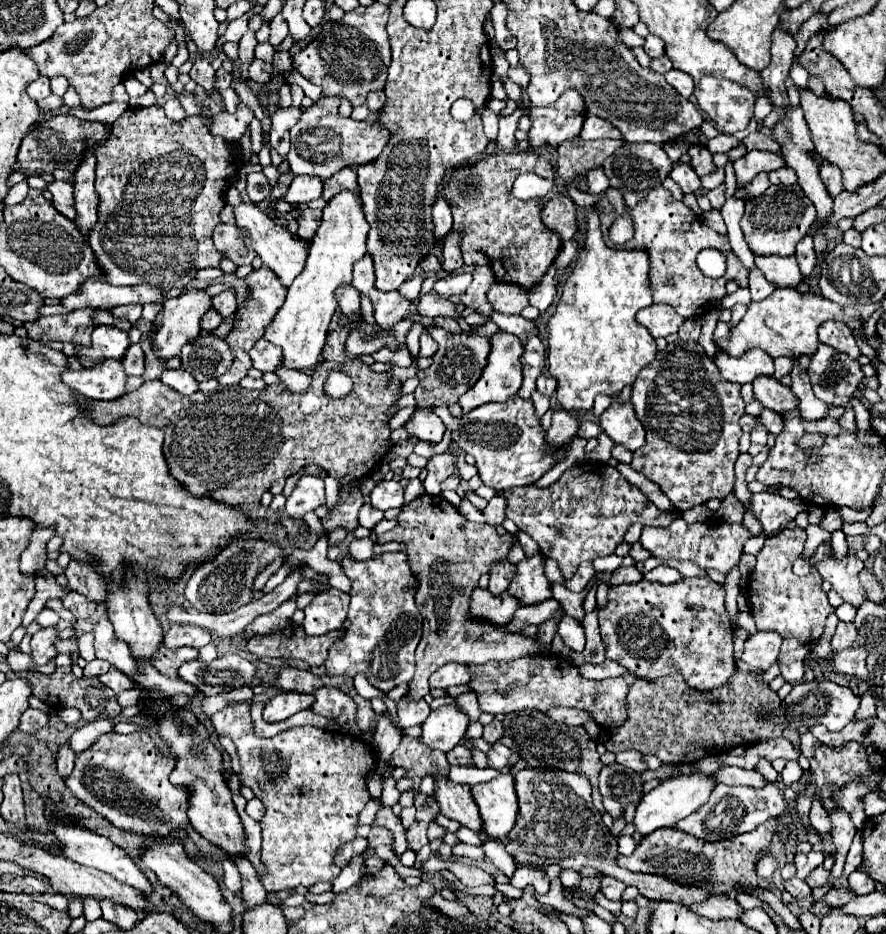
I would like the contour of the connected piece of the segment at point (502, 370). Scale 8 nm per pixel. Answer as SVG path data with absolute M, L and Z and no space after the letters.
M498 331L496 335L492 335L490 343L492 343L492 351L490 351L488 365L486 365L480 381L472 389L468 389L458 401L460 407L462 407L462 413L470 413L472 409L476 409L480 405L486 405L486 403L504 403L508 397L516 395L520 385L522 385L520 355L524 351L524 345L520 343L520 339L506 333L506 331Z

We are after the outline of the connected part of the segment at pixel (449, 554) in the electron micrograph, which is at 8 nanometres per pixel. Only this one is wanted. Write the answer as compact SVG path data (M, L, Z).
M430 495L416 497L412 503L404 505L398 515L398 527L390 533L394 541L408 547L408 565L420 581L416 607L424 619L424 633L416 647L416 673L406 697L422 699L428 695L428 677L450 661L482 665L488 661L532 657L536 653L552 655L552 649L542 649L534 637L526 637L522 633L510 635L498 625L468 619L470 593L478 587L478 579L492 569L492 561L508 557L508 551L514 545L514 537L510 533L500 537L492 525L472 523L464 519L444 497Z

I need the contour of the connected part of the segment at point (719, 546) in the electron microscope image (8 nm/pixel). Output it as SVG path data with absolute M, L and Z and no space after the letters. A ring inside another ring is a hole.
M676 519L670 527L644 527L640 543L652 555L662 559L678 559L678 561L692 561L702 569L718 569L720 573L730 573L734 565L738 565L742 547L750 537L748 529L740 523L696 523L688 525L684 519Z

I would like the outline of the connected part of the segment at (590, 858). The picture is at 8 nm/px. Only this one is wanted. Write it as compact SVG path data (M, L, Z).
M522 769L514 775L518 815L516 825L508 833L506 851L514 857L518 865L560 865L568 869L596 867L604 875L632 885L650 901L674 901L674 903L702 903L710 893L696 889L692 885L680 885L668 881L666 877L652 873L632 873L618 867L618 843L610 835L602 821L602 815L594 809L590 801L590 781L584 775L568 773L560 769Z

